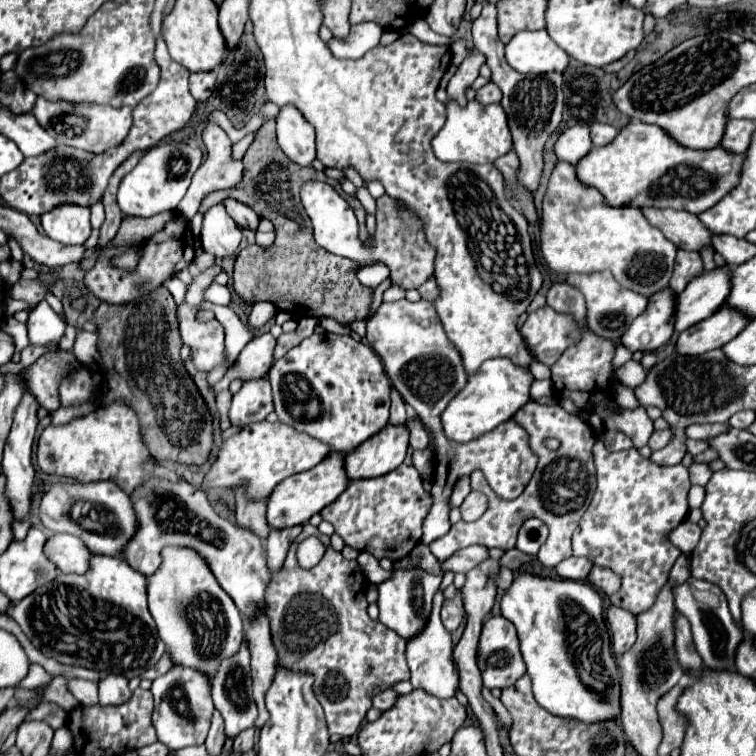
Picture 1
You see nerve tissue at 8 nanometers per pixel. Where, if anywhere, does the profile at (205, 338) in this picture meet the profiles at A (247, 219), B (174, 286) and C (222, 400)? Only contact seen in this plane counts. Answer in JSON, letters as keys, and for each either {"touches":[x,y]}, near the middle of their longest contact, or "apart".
{"A":"apart","B":{"touches":[184,297]},"C":"apart"}

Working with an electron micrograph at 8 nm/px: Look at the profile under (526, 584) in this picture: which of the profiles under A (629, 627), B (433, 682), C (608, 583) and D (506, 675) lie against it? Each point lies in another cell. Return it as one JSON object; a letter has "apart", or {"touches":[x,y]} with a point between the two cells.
{"A":{"touches":[608,632]},"B":"apart","C":{"touches":[596,589]},"D":{"touches":[518,641]}}

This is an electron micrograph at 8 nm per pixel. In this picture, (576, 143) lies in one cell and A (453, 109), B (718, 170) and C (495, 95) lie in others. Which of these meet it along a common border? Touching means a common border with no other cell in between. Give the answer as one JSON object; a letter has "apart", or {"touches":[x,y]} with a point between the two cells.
{"A":"apart","B":{"touches":[585,156]},"C":"apart"}

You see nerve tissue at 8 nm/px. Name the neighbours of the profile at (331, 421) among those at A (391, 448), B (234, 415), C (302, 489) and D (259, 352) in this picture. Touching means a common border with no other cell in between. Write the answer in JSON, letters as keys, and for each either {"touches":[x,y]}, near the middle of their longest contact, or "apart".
{"A":{"touches":[367,439]},"B":{"touches":[270,392]},"C":{"touches":[337,451]},"D":{"touches":[269,367]}}

